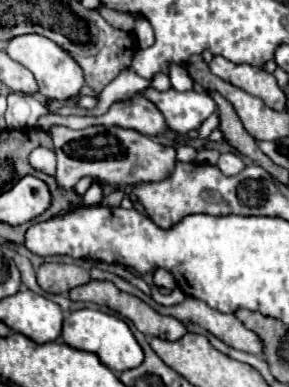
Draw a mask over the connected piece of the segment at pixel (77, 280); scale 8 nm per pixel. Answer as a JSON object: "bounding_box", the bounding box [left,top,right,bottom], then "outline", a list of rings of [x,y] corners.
{"bounding_box":[36,264,90,294],"outline":[[[42,264],[36,272],[36,278],[40,288],[50,294],[68,292],[90,282],[88,270],[76,264]]]}

